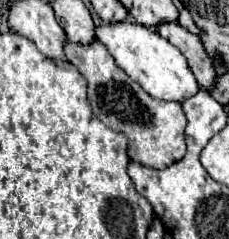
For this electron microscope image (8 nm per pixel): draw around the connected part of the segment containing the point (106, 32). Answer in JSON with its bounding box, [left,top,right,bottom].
[96,20,200,102]

